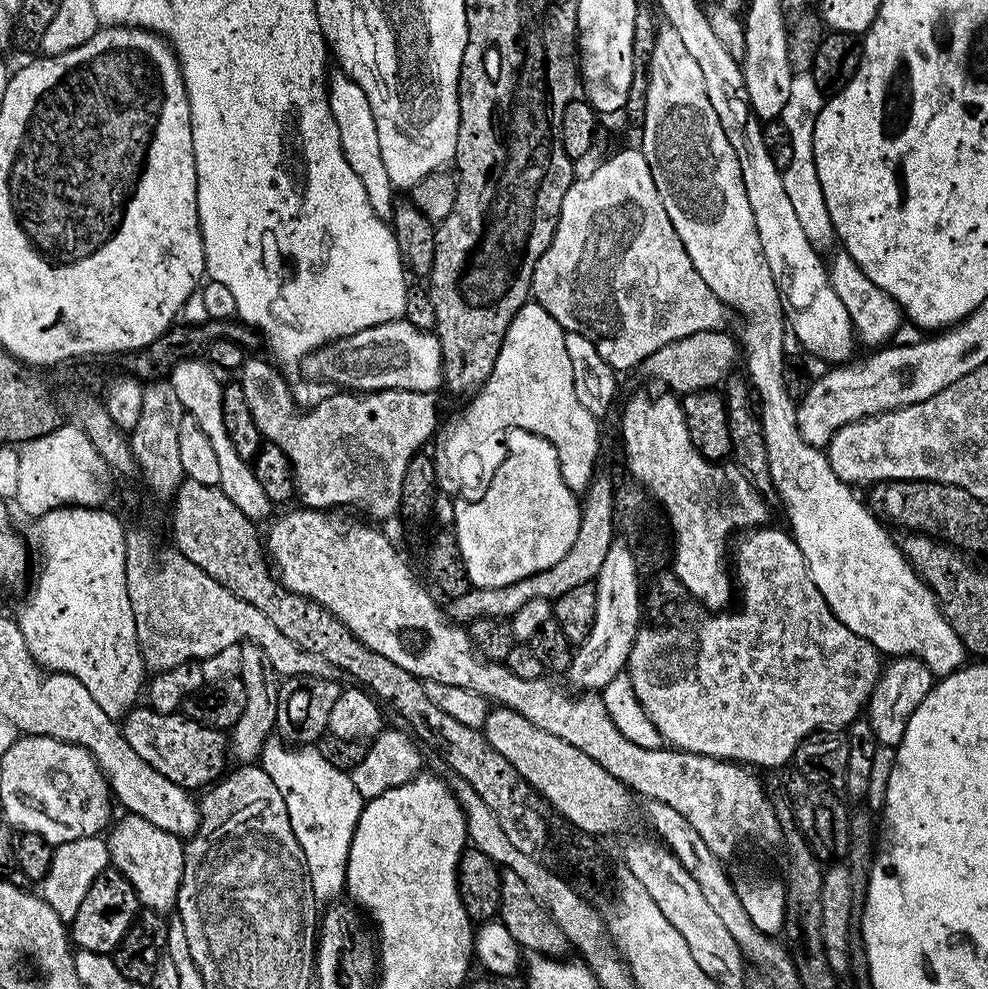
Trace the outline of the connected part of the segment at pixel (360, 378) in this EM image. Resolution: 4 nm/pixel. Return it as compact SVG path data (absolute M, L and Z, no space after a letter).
M408 318L391 320L378 326L370 326L366 330L358 330L354 334L334 340L311 352L303 361L303 375L316 382L331 382L344 390L355 390L357 393L384 392L388 388L410 390L421 394L432 394L436 387L444 384L444 359L440 349L440 340L431 331L423 332L415 328Z

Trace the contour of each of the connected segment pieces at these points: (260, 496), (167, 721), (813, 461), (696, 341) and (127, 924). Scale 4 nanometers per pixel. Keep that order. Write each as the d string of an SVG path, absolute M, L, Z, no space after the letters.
M180 359L172 368L170 379L178 398L182 401L185 413L198 421L198 426L202 426L202 431L206 433L206 438L210 438L210 446L214 446L214 455L218 457L220 479L218 487L254 522L267 521L274 511L274 505L270 498L266 498L266 490L262 490L262 485L258 483L258 478L254 478L254 470L251 463L244 460L234 450L234 442L230 442L230 434L226 434L226 425L222 419L222 390L224 384L219 380L217 369L208 363L207 359Z
M136 706L123 717L122 731L130 750L142 758L158 774L170 778L178 786L189 790L203 789L225 775L224 759L229 759L229 741L218 728L207 728L189 716L177 713L158 713L149 706Z
M667 22L661 23L656 29L642 127L644 133L640 136L638 147L650 166L650 174L654 174L658 198L662 198L666 214L670 214L670 222L674 222L674 230L678 230L678 238L682 238L682 246L686 246L690 262L694 262L694 270L702 274L702 282L710 286L721 304L731 311L733 308L741 312L748 319L744 324L742 348L748 351L747 375L758 397L758 415L766 434L772 486L778 496L780 492L788 507L788 520L792 523L790 535L806 558L814 586L818 586L822 598L826 598L830 610L840 619L842 626L854 630L854 634L860 638L866 638L885 657L917 656L936 678L943 678L965 667L964 643L958 634L954 634L931 588L908 563L900 551L899 543L888 537L889 529L873 515L869 505L861 497L860 501L852 493L855 491L834 474L827 455L821 449L808 445L799 433L796 424L797 405L790 394L786 394L786 386L782 386L782 370L786 359L784 304L780 301L780 288L772 273L772 264L764 253L764 238L758 234L758 226L754 222L754 210L750 210L750 198L746 198L746 186L742 186L742 166L738 166L738 154L734 154L734 146L730 146L730 138L726 138L726 130L722 130L722 122L718 122L718 114L714 114L710 98L706 98L706 81L702 78L702 69L686 50L678 30L674 30L674 26Z
M713 330L710 332L699 332L690 334L686 338L678 338L678 342L670 342L662 346L662 350L654 350L644 359L642 372L645 372L652 380L665 384L667 391L672 394L683 394L685 392L707 392L723 385L728 377L733 375L736 364L736 348L738 352L738 340L725 330Z
M104 868L102 874L90 882L90 890L86 890L86 898L82 898L78 906L78 914L74 914L70 921L71 943L81 952L97 952L103 956L114 953L137 919L136 908L138 901L134 886L130 886L117 868Z

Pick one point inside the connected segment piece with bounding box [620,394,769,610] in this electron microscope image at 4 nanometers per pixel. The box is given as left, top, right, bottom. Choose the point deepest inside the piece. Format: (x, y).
(703, 501)

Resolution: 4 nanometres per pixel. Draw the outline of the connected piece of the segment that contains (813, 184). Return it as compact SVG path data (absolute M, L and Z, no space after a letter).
M811 71L793 75L790 82L790 98L786 98L786 106L782 113L782 123L790 130L792 139L790 166L782 169L784 189L786 194L790 194L790 202L794 202L798 222L817 250L825 250L824 248L830 247L836 240L836 231L830 222L830 210L826 210L826 198L822 194L822 186L818 186L818 170L814 166L814 146L812 145L816 119L825 103L825 93L821 92L814 82Z

